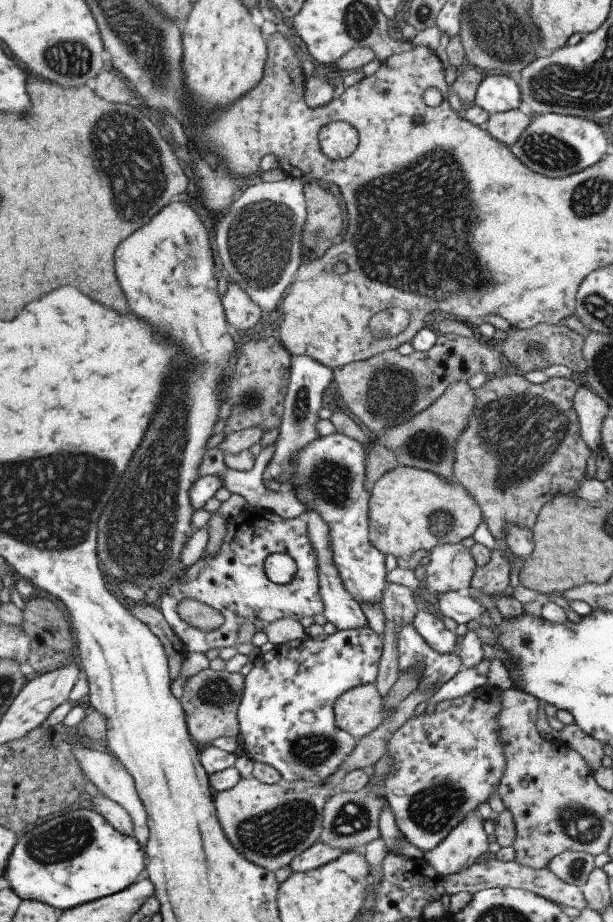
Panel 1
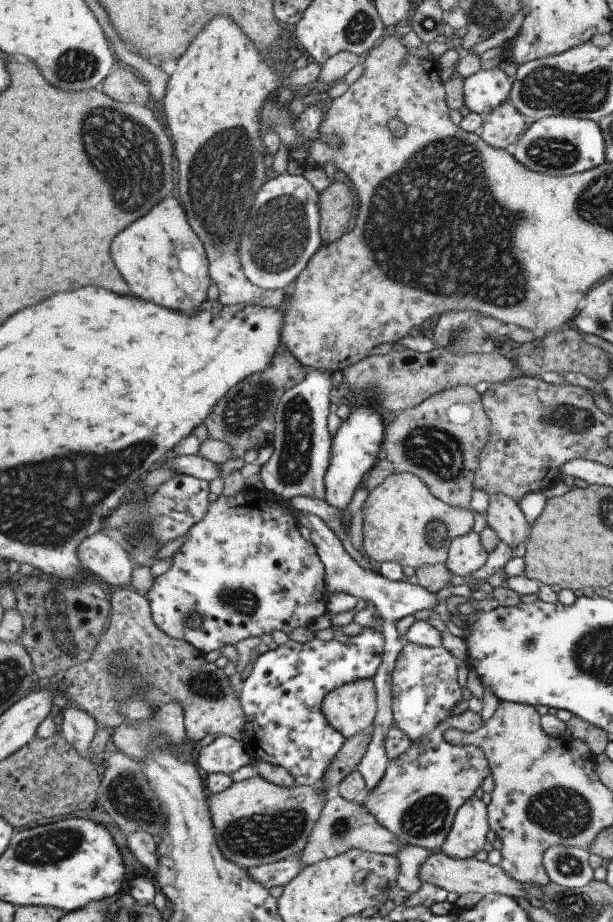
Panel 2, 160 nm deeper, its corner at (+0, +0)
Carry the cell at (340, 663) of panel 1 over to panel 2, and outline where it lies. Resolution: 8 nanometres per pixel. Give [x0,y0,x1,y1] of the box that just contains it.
[240,628,386,787]

